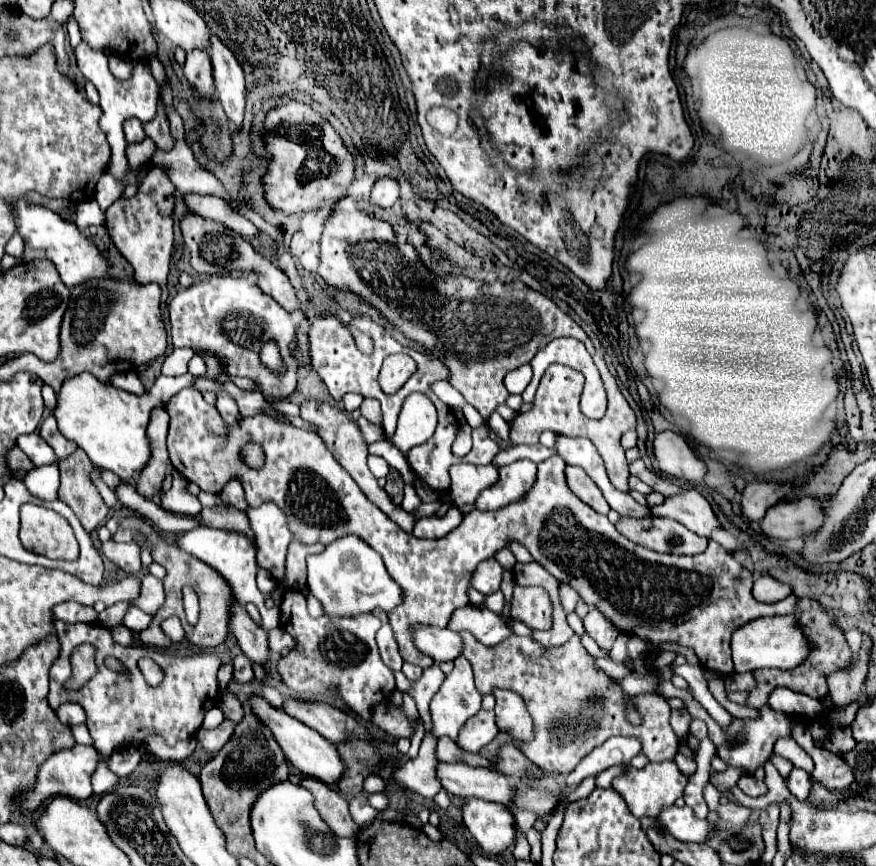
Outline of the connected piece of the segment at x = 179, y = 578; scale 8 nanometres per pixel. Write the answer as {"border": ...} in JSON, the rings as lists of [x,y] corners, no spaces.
{"border":[[[132,515],[132,517],[126,517],[118,523],[118,531],[114,533],[114,541],[118,543],[124,543],[124,541],[132,541],[132,535],[134,531],[140,529],[150,541],[152,541],[152,557],[153,560],[164,569],[166,569],[166,577],[164,577],[164,589],[166,589],[166,601],[164,605],[158,609],[158,613],[152,617],[152,623],[160,623],[162,619],[170,617],[170,615],[178,615],[184,619],[184,607],[182,607],[182,587],[184,585],[190,585],[198,599],[200,599],[200,621],[198,621],[198,627],[192,627],[188,625],[188,621],[184,619],[184,631],[186,631],[186,639],[192,643],[192,645],[198,645],[198,647],[216,647],[220,645],[224,639],[226,639],[226,633],[228,633],[228,603],[232,605],[234,599],[230,595],[230,587],[226,585],[226,581],[206,563],[200,563],[198,559],[194,559],[192,555],[186,555],[184,551],[178,551],[178,547],[174,547],[174,543],[168,543],[164,539],[164,535],[152,527],[146,519],[138,517],[138,515]]]}

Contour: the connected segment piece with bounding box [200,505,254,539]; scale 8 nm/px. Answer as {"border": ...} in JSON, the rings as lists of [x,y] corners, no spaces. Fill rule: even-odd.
{"border":[[[232,505],[228,507],[214,507],[214,509],[202,509],[200,519],[206,527],[212,529],[224,529],[224,531],[240,531],[240,535],[246,535],[248,539],[254,539],[254,531],[250,531],[250,521],[246,515]]]}

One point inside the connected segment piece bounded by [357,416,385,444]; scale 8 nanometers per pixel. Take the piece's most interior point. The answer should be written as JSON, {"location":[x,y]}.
{"location":[371,432]}

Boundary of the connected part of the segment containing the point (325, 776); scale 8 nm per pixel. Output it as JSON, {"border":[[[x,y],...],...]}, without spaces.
{"border":[[[254,697],[254,699],[252,699],[252,711],[270,727],[270,731],[274,733],[274,737],[276,737],[278,745],[282,747],[284,755],[290,759],[290,763],[292,763],[296,769],[300,769],[300,771],[302,771],[304,775],[308,775],[308,777],[316,777],[318,781],[322,781],[322,783],[326,783],[326,785],[336,785],[336,783],[342,779],[342,775],[344,775],[344,771],[346,771],[346,761],[340,757],[340,753],[338,753],[338,749],[336,749],[334,743],[326,741],[320,733],[316,733],[314,729],[310,729],[310,727],[304,725],[302,721],[298,721],[298,719],[286,715],[282,709],[270,707],[270,705],[268,705],[264,699],[260,699],[260,697]]]}

